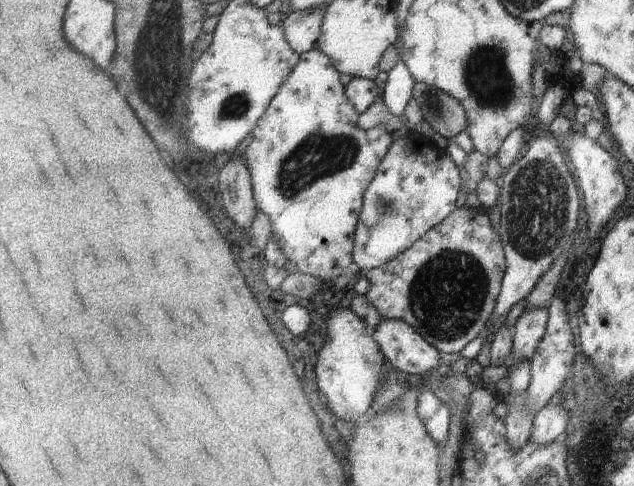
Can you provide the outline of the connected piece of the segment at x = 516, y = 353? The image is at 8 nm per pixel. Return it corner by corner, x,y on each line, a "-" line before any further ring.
525,306
524,312
515,322
515,339
513,340
512,350
513,361
524,357
528,357
531,360
533,350
536,350
536,346
542,340
546,321
546,307

